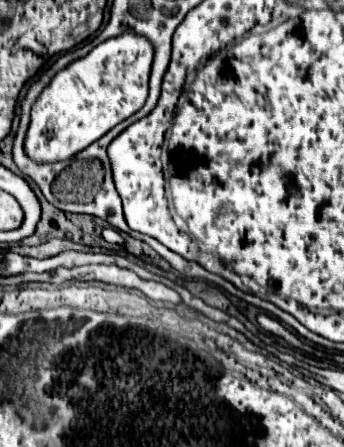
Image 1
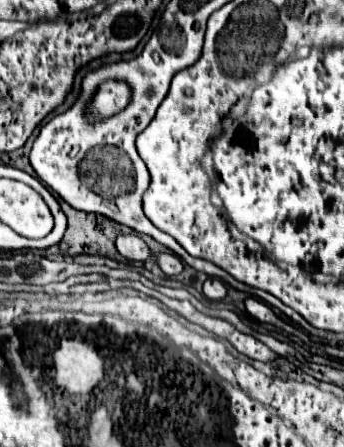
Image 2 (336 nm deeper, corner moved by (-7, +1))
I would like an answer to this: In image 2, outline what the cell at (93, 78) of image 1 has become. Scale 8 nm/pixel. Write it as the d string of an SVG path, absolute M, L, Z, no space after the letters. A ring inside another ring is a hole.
M107 79L103 81L97 91L93 93L89 105L87 105L87 121L97 123L105 121L119 111L123 111L131 103L131 87L125 81Z

